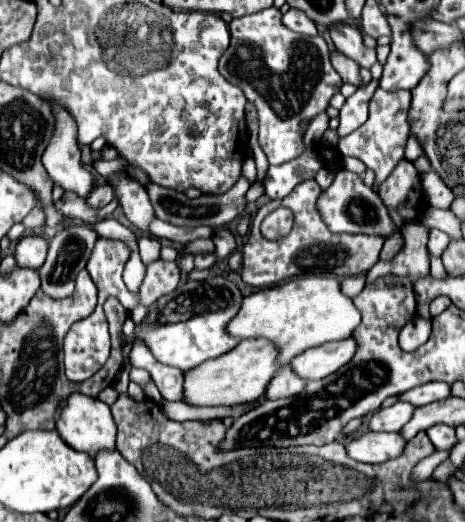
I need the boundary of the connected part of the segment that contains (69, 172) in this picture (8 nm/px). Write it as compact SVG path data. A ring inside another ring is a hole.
M51 102L57 110L55 134L49 142L49 148L43 152L43 166L51 176L53 184L61 186L65 192L77 194L81 200L89 196L95 188L95 176L81 164L81 152L77 144L77 128L69 112L59 104Z

